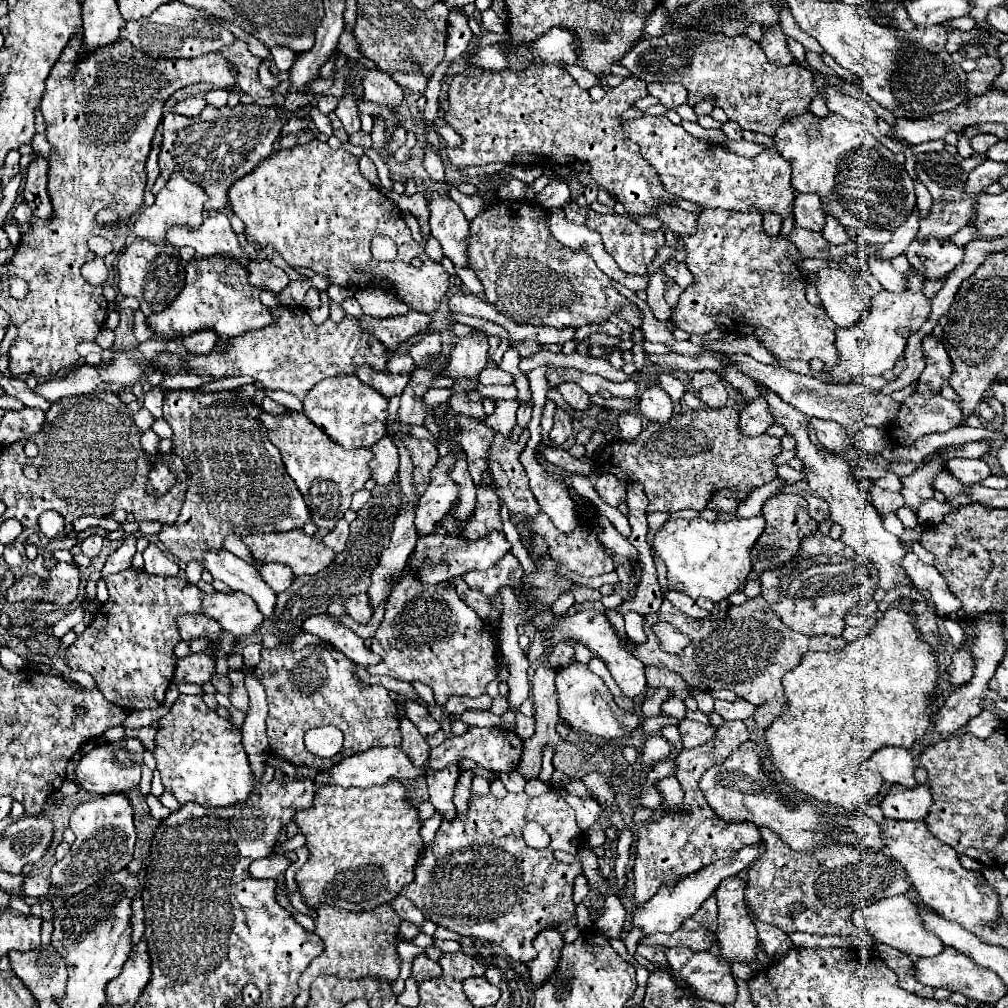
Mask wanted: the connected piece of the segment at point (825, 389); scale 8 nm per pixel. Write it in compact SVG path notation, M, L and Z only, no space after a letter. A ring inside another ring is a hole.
M725 353L725 359L739 373L759 381L767 389L775 391L785 403L789 403L795 409L803 411L803 415L807 415L807 418L835 421L839 425L843 425L845 431L851 433L851 435L859 433L867 425L887 427L889 423L895 421L895 415L897 415L899 407L901 407L901 403L891 399L891 395L883 395L881 391L873 391L873 389L869 389L865 385L829 385L829 383L823 383L821 379L815 379L815 377L809 377L809 375L793 373L793 371L787 371L783 367L777 367L777 365L759 363L753 357L741 355L741 353L733 353L733 355ZM815 403L819 403L819 405L815 405Z

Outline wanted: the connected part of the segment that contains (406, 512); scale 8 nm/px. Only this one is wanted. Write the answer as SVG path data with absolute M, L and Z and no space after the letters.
M401 441L399 443L399 457L401 457L401 465L399 465L399 485L401 485L401 491L403 491L403 503L405 503L405 509L401 511L401 515L395 519L395 525L393 525L393 535L391 535L391 543L387 549L383 549L381 557L379 557L379 563L377 567L371 571L371 585L367 589L367 595L369 595L369 605L373 609L377 609L383 601L389 599L389 593L391 589L399 583L405 567L407 567L407 559L411 557L411 551L415 549L415 541L417 541L417 533L415 533L415 525L413 525L413 519L415 519L415 507L417 507L417 495L415 495L415 485L413 485L413 461L405 449L405 445Z

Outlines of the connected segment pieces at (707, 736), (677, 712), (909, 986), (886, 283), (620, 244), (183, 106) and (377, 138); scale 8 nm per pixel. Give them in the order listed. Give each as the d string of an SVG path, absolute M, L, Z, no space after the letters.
M683 719L679 725L679 733L683 737L683 747L689 749L711 741L717 735L717 729L711 723L697 723L697 721Z
M671 695L671 697L663 703L661 711L663 711L663 715L673 715L673 717L683 719L683 717L685 717L685 703L683 703L683 699Z
M891 949L891 969L897 973L899 985L903 989L907 989L909 993L915 993L919 997L929 997L929 999L949 999L949 995L951 995L947 989L933 989L933 987L921 985L915 979L913 959L907 953L901 953L897 949Z
M867 255L865 257L869 267L871 267L871 273L873 277L883 285L883 289L887 291L903 291L903 287L907 285L907 277L903 273L897 273L891 265L891 261L885 261L877 255Z
M575 202L564 205L563 211L569 221L573 223L581 223L587 225L589 229L595 229L605 245L605 251L617 261L617 265L625 271L625 273L637 273L637 275L645 275L649 265L653 263L655 255L657 255L657 247L661 247L665 243L663 239L663 229L657 231L647 231L641 225L637 225L633 219L629 219L627 215L601 215L595 213L593 209L585 209L579 207Z
M195 95L195 97L187 97L185 101L177 103L177 105L173 107L173 111L175 111L175 113L179 113L179 115L197 117L197 115L203 111L203 107L205 107L205 105L207 105L205 97L203 97L203 95Z
M377 119L377 121L375 121L371 137L373 137L373 145L385 145L385 143L387 143L387 137L389 137L389 135L385 133L385 123L383 123L383 119Z

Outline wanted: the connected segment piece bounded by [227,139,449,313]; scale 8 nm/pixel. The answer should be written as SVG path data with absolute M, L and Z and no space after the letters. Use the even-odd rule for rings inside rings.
M311 139L305 145L295 145L289 149L279 149L263 163L255 165L247 177L239 179L227 191L229 207L245 223L247 241L253 247L271 245L291 267L307 267L315 273L323 273L331 283L337 285L355 285L367 287L373 283L391 285L397 295L415 311L431 313L439 307L439 301L445 297L449 287L449 273L435 261L425 255L425 249L411 237L409 227L405 225L401 211L391 203L377 187L373 187L361 173L357 157L345 153L343 149L331 149L319 139ZM375 235L387 235L397 245L397 257L393 261L377 261L371 255L371 239ZM419 257L423 265L419 269L411 267L411 259Z

